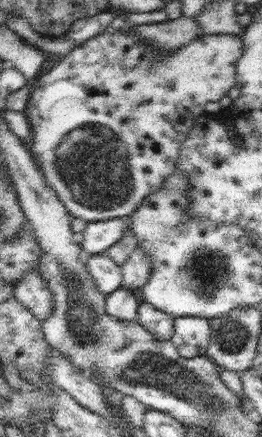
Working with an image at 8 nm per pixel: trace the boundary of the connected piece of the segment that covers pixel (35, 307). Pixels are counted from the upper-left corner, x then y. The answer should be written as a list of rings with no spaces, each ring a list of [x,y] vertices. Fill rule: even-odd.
[[[32,270],[16,286],[16,297],[22,301],[40,320],[46,322],[54,316],[56,295],[44,278],[41,270]]]

